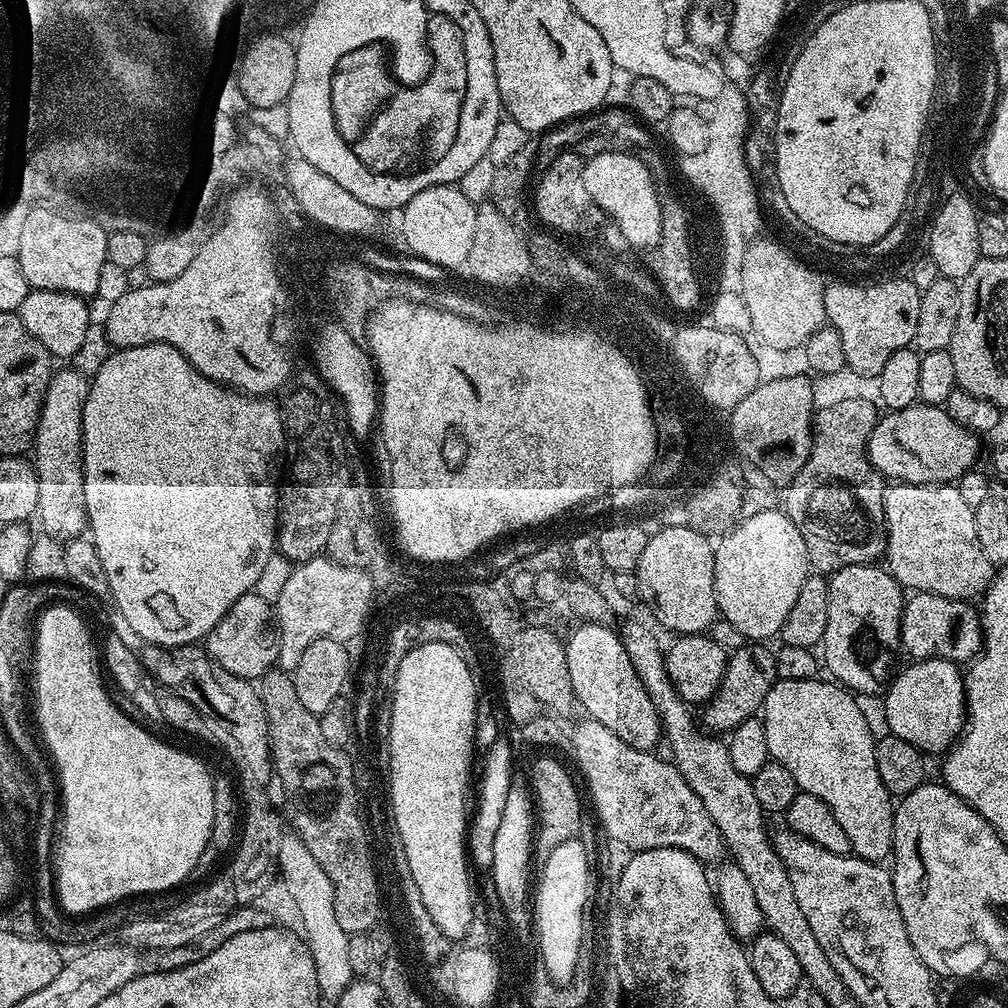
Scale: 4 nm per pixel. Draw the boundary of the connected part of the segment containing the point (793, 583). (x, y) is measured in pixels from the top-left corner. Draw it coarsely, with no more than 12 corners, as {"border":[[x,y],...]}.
{"border":[[780,510],[720,536],[719,615],[773,639],[810,575]]}

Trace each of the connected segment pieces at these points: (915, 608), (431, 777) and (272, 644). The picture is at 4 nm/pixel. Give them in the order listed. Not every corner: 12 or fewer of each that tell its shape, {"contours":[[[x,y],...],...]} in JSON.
{"contours":[[[909,595],[900,619],[913,661],[975,660],[984,647],[969,601]],[[450,649],[392,691],[390,795],[428,912],[463,941],[477,696]],[[253,590],[210,630],[222,670],[256,682],[277,667],[273,605]]]}

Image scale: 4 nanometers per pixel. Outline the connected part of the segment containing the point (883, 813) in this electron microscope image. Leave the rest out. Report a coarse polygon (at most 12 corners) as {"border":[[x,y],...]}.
{"border":[[777,679],[768,754],[884,862],[894,798],[856,696]]}

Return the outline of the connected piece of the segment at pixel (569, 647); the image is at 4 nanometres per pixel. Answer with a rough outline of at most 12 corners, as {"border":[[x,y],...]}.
{"border":[[615,627],[564,645],[575,703],[626,746],[662,740]]}

